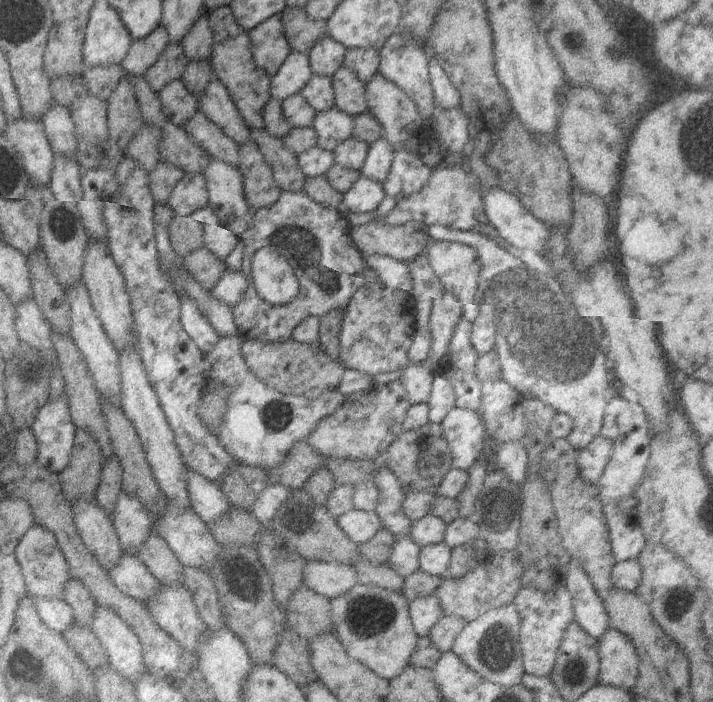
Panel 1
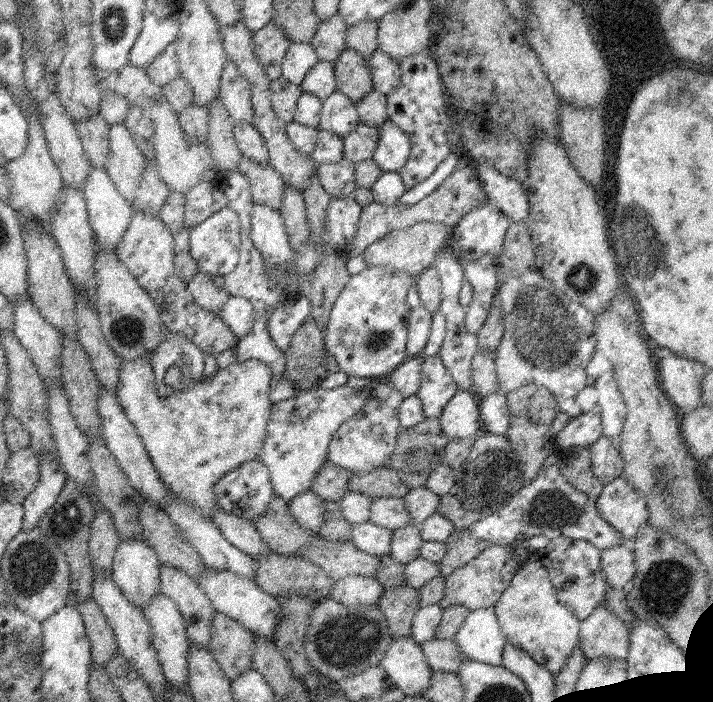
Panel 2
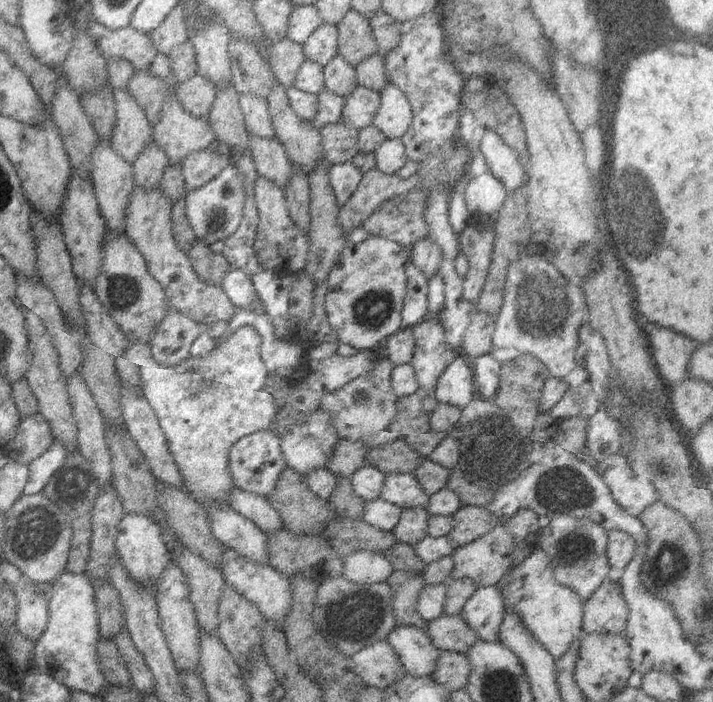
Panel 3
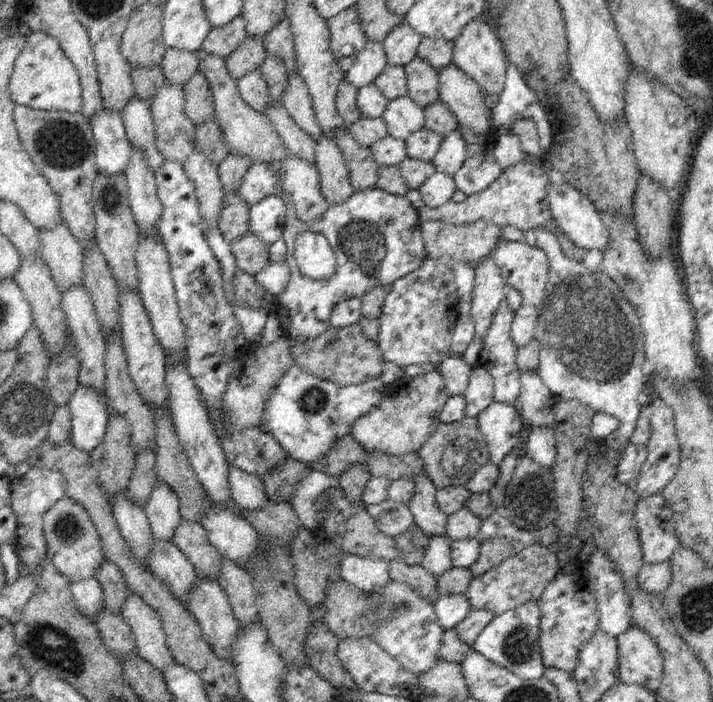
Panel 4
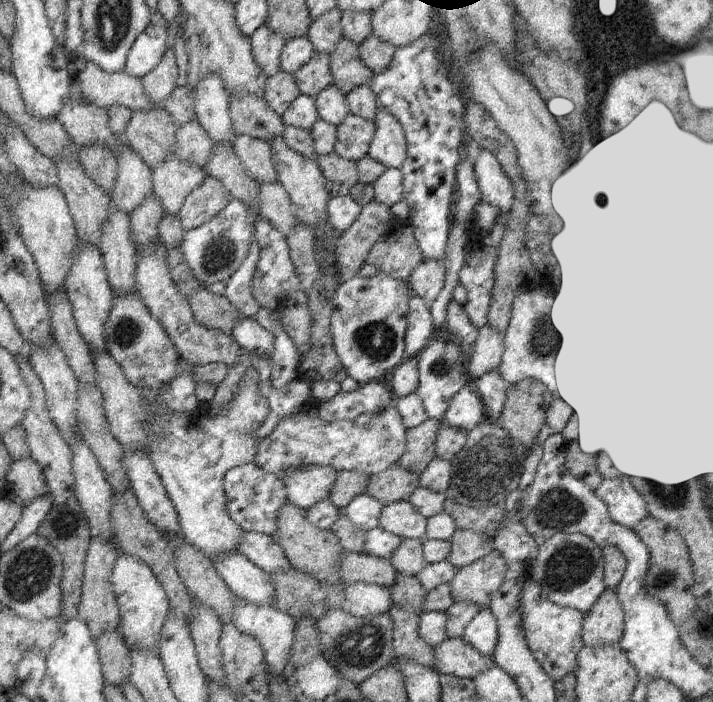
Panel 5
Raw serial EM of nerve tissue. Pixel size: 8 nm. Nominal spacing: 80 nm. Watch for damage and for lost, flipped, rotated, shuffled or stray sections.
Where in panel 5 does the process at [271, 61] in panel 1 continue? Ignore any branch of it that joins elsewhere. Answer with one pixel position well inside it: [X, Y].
[266, 46]

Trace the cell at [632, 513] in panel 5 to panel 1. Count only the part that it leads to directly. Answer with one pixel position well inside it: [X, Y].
[627, 539]

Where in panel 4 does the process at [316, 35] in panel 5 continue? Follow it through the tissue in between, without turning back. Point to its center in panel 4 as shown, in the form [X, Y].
[403, 45]

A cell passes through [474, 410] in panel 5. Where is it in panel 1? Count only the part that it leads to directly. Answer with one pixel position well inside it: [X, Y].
[466, 433]

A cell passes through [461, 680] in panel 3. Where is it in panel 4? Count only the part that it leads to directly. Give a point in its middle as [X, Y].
[444, 686]

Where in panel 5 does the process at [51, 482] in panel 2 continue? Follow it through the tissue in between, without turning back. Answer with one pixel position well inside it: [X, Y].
[33, 514]

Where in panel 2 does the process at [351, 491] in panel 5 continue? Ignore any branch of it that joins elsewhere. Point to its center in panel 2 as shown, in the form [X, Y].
[330, 484]

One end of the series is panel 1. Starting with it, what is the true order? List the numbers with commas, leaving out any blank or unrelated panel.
1, 4, 2, 3, 5

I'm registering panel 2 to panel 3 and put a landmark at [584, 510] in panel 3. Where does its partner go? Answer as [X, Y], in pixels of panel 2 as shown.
[578, 529]

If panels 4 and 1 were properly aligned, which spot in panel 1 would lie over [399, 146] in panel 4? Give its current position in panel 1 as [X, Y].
[327, 152]

